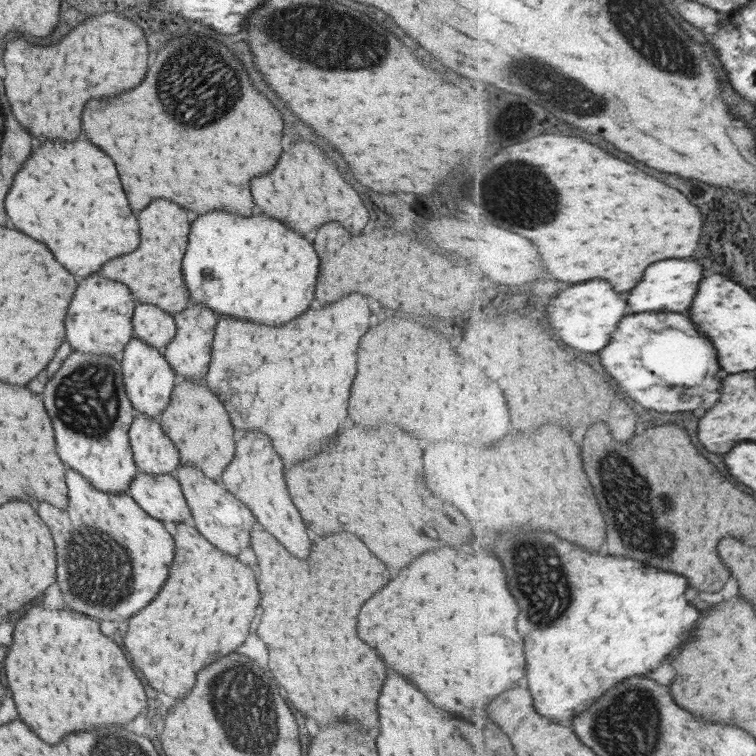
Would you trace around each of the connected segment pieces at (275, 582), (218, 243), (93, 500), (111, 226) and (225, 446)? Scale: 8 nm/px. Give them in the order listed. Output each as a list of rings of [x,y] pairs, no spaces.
[[[262,530],[252,532],[252,548],[258,558],[258,578],[264,584],[258,634],[262,632],[262,642],[270,646],[270,652],[278,650],[278,660],[272,662],[272,668],[276,668],[274,674],[286,690],[288,700],[294,702],[298,712],[310,716],[310,720],[320,720],[318,726],[330,720],[342,720],[342,724],[360,724],[366,732],[370,732],[370,736],[378,736],[378,696],[386,680],[386,666],[378,654],[374,654],[374,650],[358,638],[356,622],[362,604],[388,584],[390,572],[386,566],[372,556],[360,538],[354,538],[354,534],[348,532],[332,534],[314,542],[308,560],[290,556],[274,536]]]
[[[210,212],[192,224],[181,271],[189,292],[189,303],[210,306],[218,317],[229,314],[256,324],[278,326],[294,320],[312,304],[318,256],[308,240],[264,214],[240,218],[228,212]]]
[[[75,470],[66,472],[66,482],[72,524],[66,520],[66,512],[52,504],[44,502],[38,506],[38,514],[56,542],[58,584],[62,594],[70,594],[66,606],[90,618],[124,622],[148,606],[164,586],[174,560],[174,540],[166,532],[165,524],[144,512],[127,493],[100,492]]]
[[[76,140],[72,144],[68,142],[42,144],[40,150],[32,154],[30,160],[26,160],[22,170],[16,174],[4,206],[16,230],[46,244],[50,252],[56,256],[56,260],[76,276],[86,278],[98,272],[100,266],[104,266],[108,260],[134,252],[140,244],[138,222],[136,216],[130,212],[114,162],[104,152],[94,148],[94,144],[90,144],[88,140]]]
[[[177,378],[170,402],[161,414],[160,426],[178,449],[179,466],[196,466],[208,478],[216,480],[234,458],[234,428],[222,402],[210,392],[204,380]]]

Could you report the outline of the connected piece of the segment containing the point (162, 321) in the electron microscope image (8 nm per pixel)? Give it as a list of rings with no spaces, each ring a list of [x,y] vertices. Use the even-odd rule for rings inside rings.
[[[137,303],[133,312],[132,324],[136,338],[148,342],[152,348],[161,351],[177,335],[174,316],[153,304]]]

